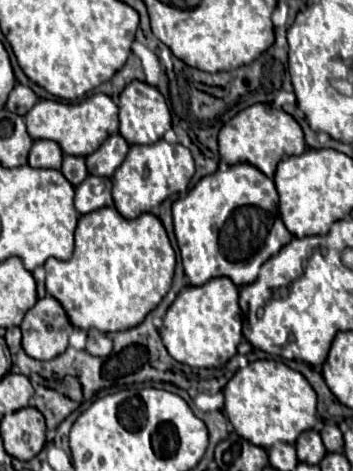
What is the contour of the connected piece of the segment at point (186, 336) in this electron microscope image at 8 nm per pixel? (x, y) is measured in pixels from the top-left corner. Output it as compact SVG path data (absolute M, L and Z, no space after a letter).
M214 278L202 286L186 286L170 304L164 316L164 324L160 328L160 336L170 356L174 356L182 364L196 366L196 368L224 366L236 354L236 348L242 340L242 310L238 306L238 288L234 286L234 282L230 278Z

